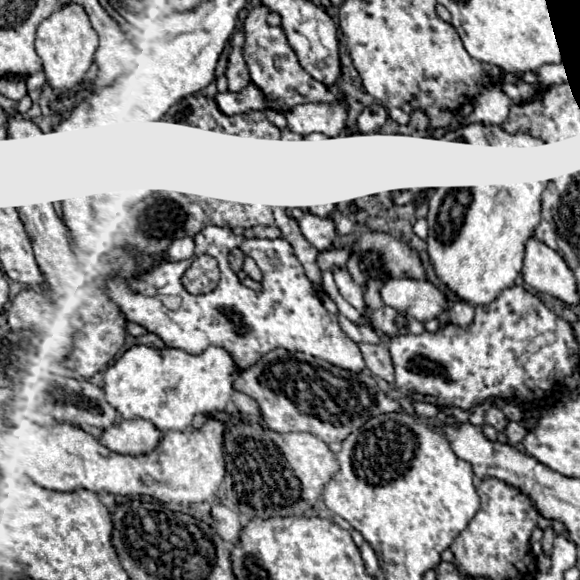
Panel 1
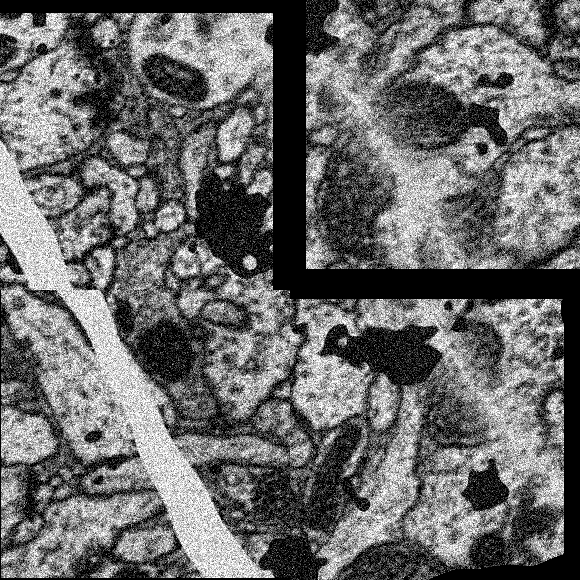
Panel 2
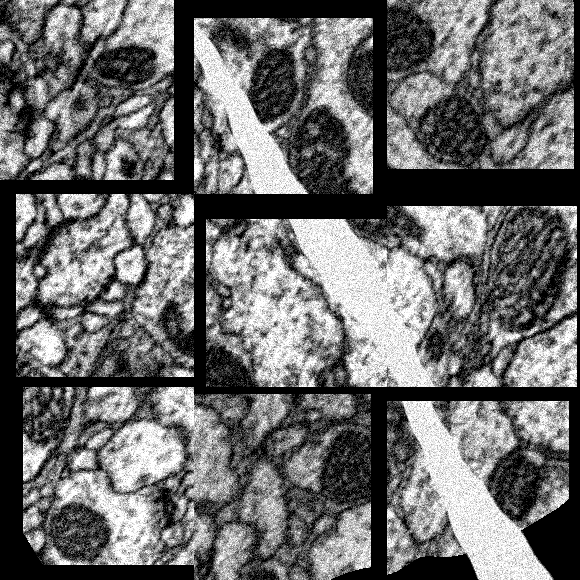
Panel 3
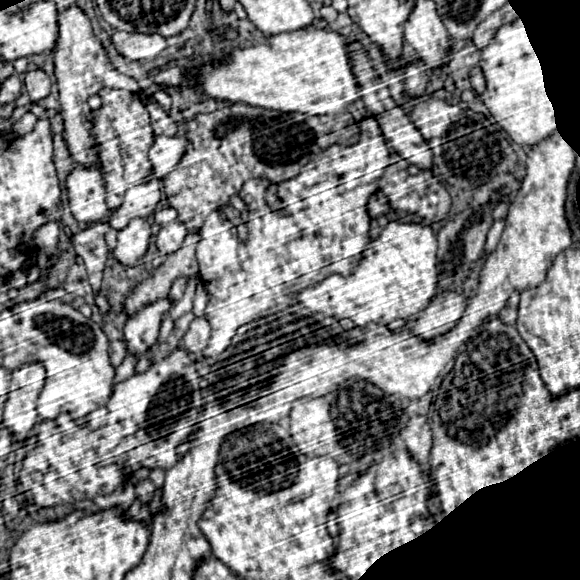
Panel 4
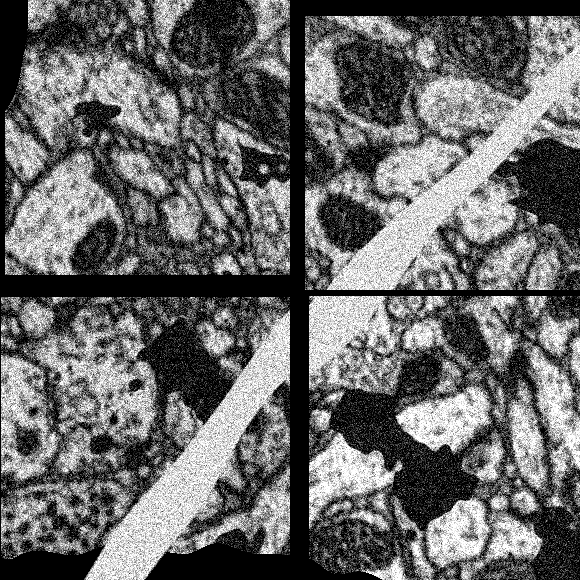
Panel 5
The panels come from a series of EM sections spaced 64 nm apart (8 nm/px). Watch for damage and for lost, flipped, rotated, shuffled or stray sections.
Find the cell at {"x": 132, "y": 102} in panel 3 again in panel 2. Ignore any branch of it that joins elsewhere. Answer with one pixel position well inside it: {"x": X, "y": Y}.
{"x": 126, "y": 151}

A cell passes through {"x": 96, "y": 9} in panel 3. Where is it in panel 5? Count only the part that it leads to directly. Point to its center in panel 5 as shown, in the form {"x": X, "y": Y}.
{"x": 27, "y": 157}

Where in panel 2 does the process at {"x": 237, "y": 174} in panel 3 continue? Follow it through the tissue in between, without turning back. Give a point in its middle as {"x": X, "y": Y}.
{"x": 264, "y": 181}

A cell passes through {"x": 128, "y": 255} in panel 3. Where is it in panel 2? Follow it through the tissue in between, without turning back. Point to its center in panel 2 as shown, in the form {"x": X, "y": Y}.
{"x": 100, "y": 261}

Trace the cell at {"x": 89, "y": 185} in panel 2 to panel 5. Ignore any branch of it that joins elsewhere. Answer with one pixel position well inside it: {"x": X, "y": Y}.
{"x": 216, "y": 342}

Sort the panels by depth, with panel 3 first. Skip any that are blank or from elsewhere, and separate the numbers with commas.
3, 4, 2, 1, 5

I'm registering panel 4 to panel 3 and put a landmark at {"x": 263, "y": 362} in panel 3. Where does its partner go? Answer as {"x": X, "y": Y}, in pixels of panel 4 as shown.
{"x": 307, "y": 180}

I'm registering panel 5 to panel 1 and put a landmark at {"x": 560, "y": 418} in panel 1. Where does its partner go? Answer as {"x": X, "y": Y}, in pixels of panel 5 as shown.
{"x": 47, "y": 18}

